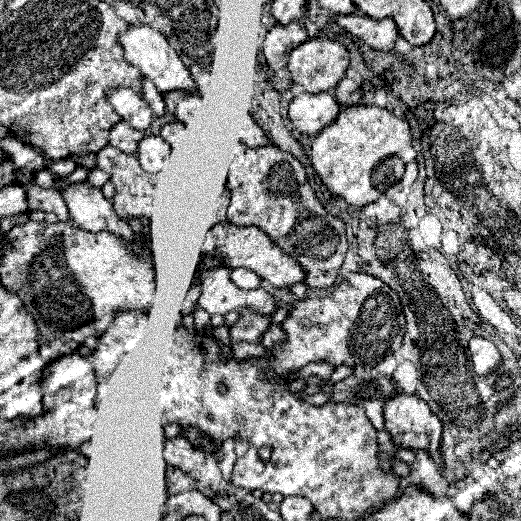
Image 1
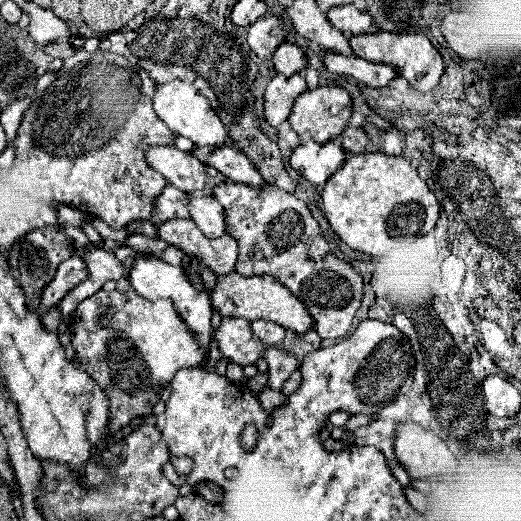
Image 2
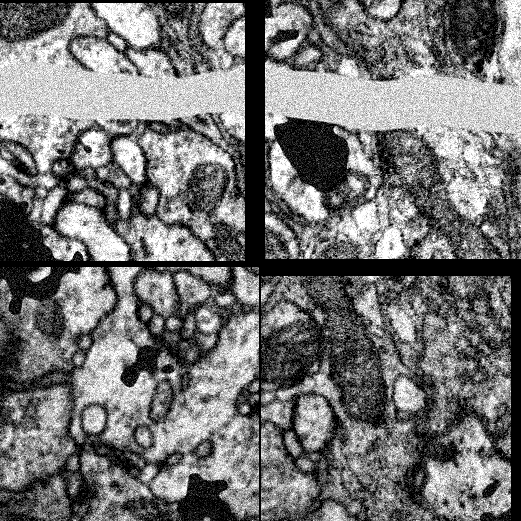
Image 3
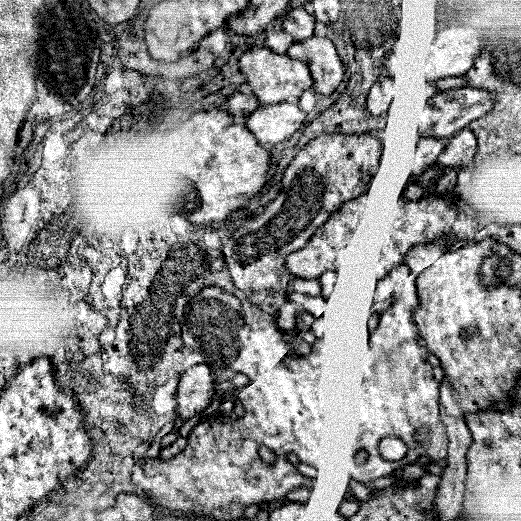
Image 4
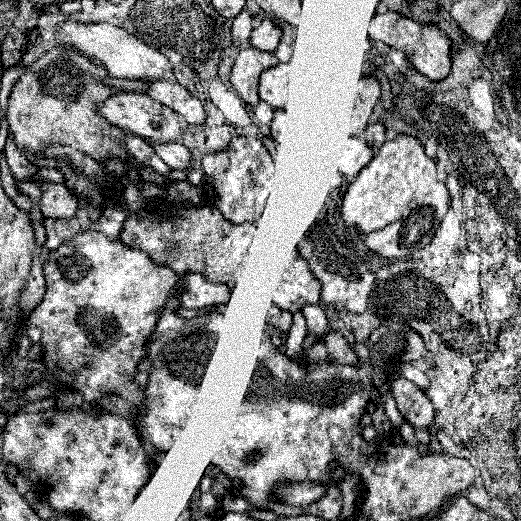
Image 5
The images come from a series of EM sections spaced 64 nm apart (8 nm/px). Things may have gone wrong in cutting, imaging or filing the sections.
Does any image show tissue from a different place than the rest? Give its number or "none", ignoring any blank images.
none

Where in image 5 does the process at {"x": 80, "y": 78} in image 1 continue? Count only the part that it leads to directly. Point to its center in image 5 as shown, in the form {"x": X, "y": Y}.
{"x": 53, "y": 101}

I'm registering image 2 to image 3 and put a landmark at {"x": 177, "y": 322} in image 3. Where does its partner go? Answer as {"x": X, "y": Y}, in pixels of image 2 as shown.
{"x": 255, "y": 365}

